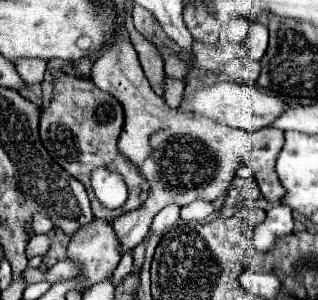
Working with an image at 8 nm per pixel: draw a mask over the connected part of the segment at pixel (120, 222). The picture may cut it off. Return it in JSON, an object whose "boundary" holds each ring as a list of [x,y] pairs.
{"boundary":[[[125,29],[117,33],[111,45],[107,45],[101,57],[95,61],[91,79],[101,91],[107,91],[121,101],[125,109],[125,127],[119,139],[119,149],[141,169],[151,185],[151,197],[145,201],[143,207],[139,207],[137,211],[129,211],[113,221],[121,255],[133,251],[147,237],[151,219],[165,205],[187,205],[197,199],[215,201],[217,197],[221,197],[229,189],[237,165],[245,159],[251,161],[253,175],[261,187],[263,197],[271,203],[283,199],[283,185],[279,185],[279,177],[275,177],[275,157],[279,157],[285,141],[283,131],[265,127],[247,133],[199,117],[185,109],[167,107],[165,101],[149,87],[149,81],[143,75],[137,53]]]}

